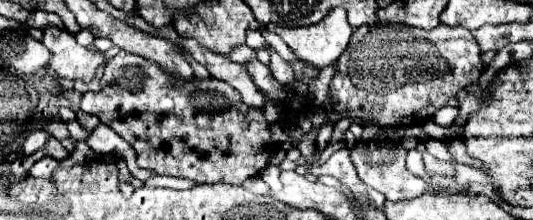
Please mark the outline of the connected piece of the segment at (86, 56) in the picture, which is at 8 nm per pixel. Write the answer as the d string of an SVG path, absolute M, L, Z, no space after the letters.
M59 27L45 29L43 43L53 53L49 69L69 81L91 81L99 67L107 63L101 51L89 51L75 41L75 35Z

